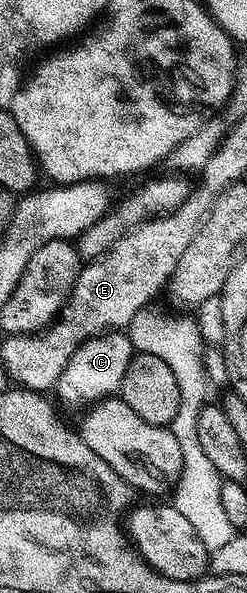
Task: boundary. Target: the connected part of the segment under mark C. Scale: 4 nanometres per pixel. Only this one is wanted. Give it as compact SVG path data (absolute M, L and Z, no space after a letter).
M109 332L99 334L86 340L70 356L70 364L56 381L55 393L60 393L60 398L68 406L91 407L93 404L103 402L109 396L120 393L120 381L126 376L126 368L130 364L134 347L132 339L124 332Z

